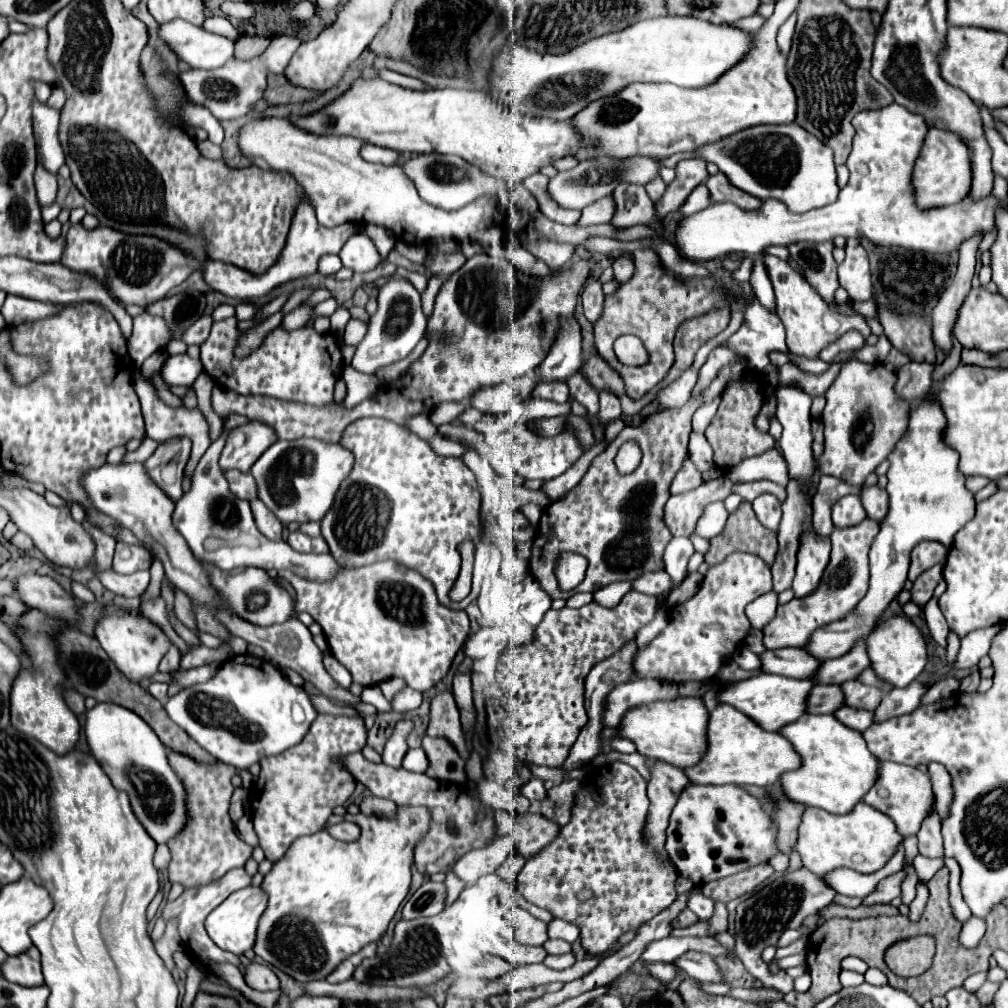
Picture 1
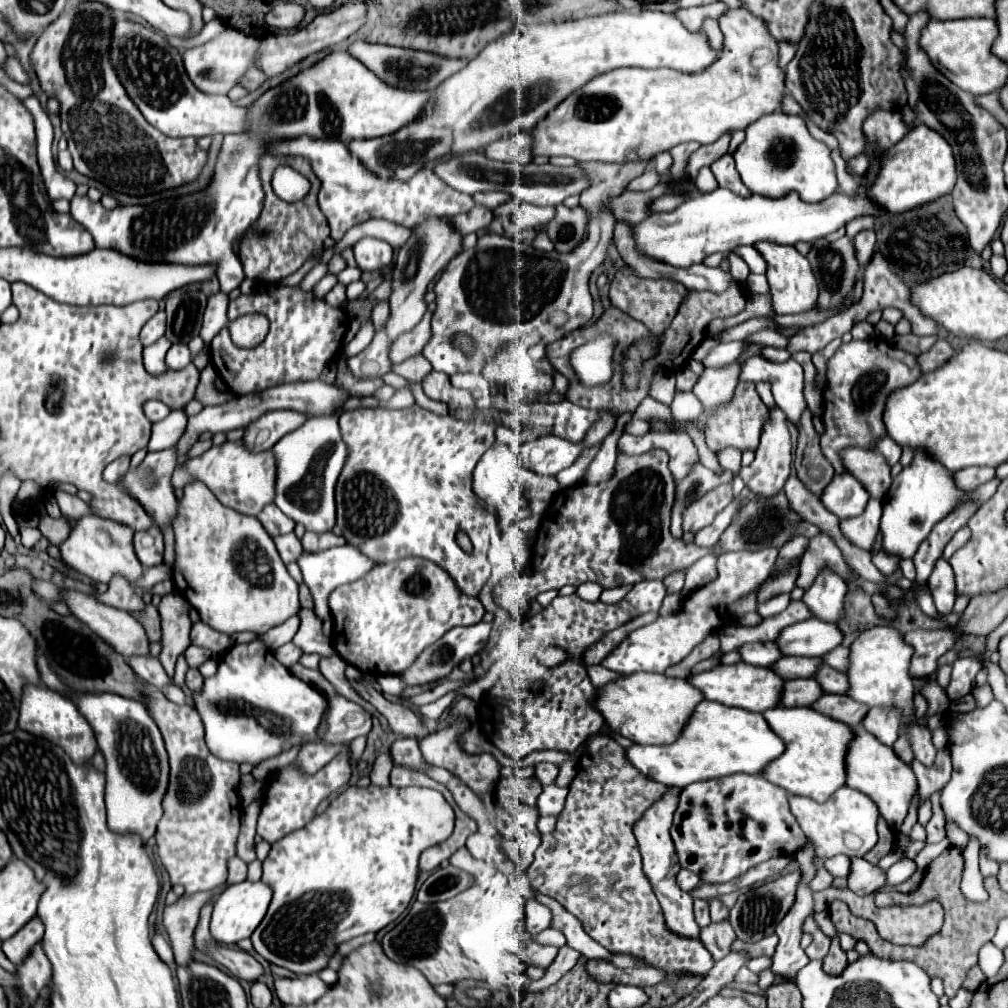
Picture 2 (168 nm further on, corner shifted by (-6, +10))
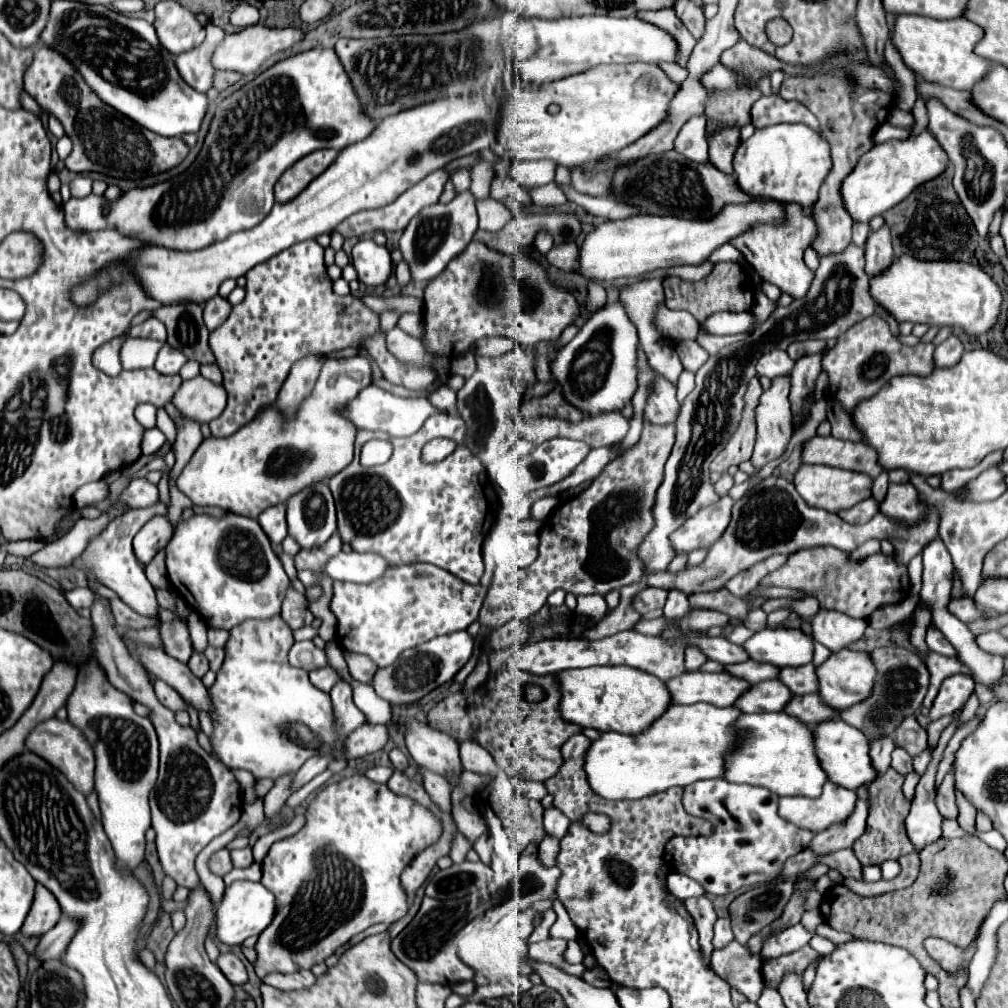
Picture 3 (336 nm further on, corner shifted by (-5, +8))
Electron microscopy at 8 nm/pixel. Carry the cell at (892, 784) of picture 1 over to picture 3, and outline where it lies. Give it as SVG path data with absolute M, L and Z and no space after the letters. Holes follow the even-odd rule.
M841 718L823 720L821 724L813 726L813 736L815 736L815 752L817 758L821 760L821 768L833 784L849 790L857 790L859 786L875 780L877 774L869 760L869 740L861 736L857 728L845 724Z

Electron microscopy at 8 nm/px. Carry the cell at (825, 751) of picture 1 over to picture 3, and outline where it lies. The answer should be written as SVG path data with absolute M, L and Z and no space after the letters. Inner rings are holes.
M785 712L741 714L737 724L737 732L741 732L741 736L733 746L733 752L725 756L725 780L769 788L777 796L821 796L827 774L821 770L815 756L813 732L809 726Z

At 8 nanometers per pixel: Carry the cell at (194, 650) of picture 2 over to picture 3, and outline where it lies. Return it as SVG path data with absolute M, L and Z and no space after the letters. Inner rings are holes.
M193 652L193 656L191 656L191 660L187 662L187 666L191 668L191 672L193 672L197 678L203 678L203 676L207 674L207 670L209 670L207 658L205 658L203 654L197 654L197 652Z

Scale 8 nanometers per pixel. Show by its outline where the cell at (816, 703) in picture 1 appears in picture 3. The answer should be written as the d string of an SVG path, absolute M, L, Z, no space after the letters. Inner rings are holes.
M765 680L761 684L753 684L741 700L737 700L737 710L743 714L753 714L753 712L781 712L783 706L789 702L791 694L785 684L779 680Z

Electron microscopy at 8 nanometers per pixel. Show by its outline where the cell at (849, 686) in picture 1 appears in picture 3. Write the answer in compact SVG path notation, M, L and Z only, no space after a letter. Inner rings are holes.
M813 664L797 666L797 668L781 668L779 682L783 682L793 694L813 694L817 692L817 674Z

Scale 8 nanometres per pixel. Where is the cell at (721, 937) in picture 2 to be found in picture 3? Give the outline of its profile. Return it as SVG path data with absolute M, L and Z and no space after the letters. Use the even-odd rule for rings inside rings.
M729 942L721 950L713 950L711 968L731 988L745 994L749 1002L757 1002L763 990L761 956L753 956L739 942Z

